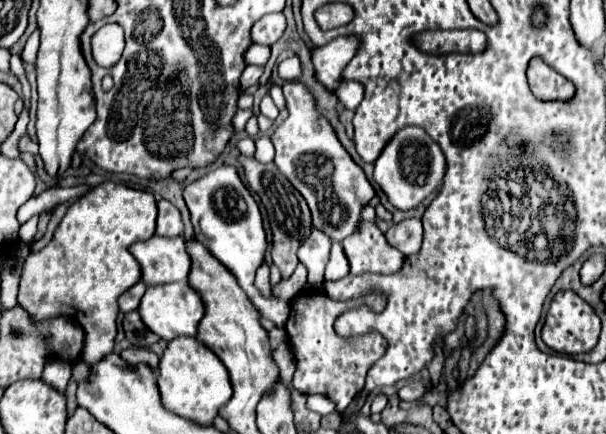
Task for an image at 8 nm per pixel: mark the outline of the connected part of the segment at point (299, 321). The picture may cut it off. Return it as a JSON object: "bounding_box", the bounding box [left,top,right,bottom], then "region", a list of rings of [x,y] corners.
{"bounding_box":[286,291,386,412],"region":[[[372,291],[366,298],[358,298],[354,302],[336,302],[326,294],[314,294],[314,296],[302,296],[292,300],[292,312],[290,320],[286,324],[288,330],[288,342],[292,346],[294,358],[296,358],[296,374],[292,380],[292,386],[304,394],[326,394],[336,402],[338,412],[344,412],[346,406],[352,402],[352,398],[364,388],[368,370],[386,354],[386,338],[382,338],[378,332],[368,332],[366,336],[350,336],[342,338],[334,332],[334,320],[346,310],[356,308],[356,305],[365,304],[372,308],[372,312],[382,312],[386,306],[386,295],[378,291]]]}

